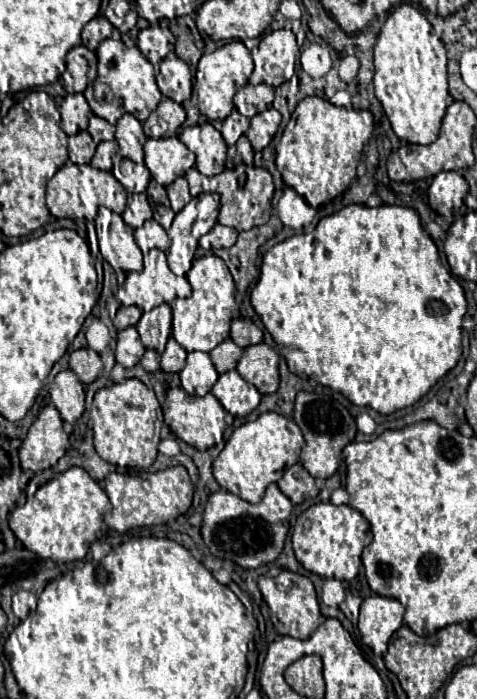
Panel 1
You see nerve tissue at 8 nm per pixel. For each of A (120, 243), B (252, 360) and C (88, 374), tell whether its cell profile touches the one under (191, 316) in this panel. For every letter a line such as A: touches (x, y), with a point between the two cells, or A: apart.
A: apart
B: apart
C: apart

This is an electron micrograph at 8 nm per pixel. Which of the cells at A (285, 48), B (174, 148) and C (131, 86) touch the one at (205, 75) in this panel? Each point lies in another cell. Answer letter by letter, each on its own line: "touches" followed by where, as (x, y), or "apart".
A: touches (253, 66)
B: apart
C: apart

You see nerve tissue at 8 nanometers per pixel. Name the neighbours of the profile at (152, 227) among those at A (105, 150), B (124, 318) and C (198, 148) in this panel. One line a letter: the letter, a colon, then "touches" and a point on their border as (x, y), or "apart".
A: apart
B: apart
C: apart

